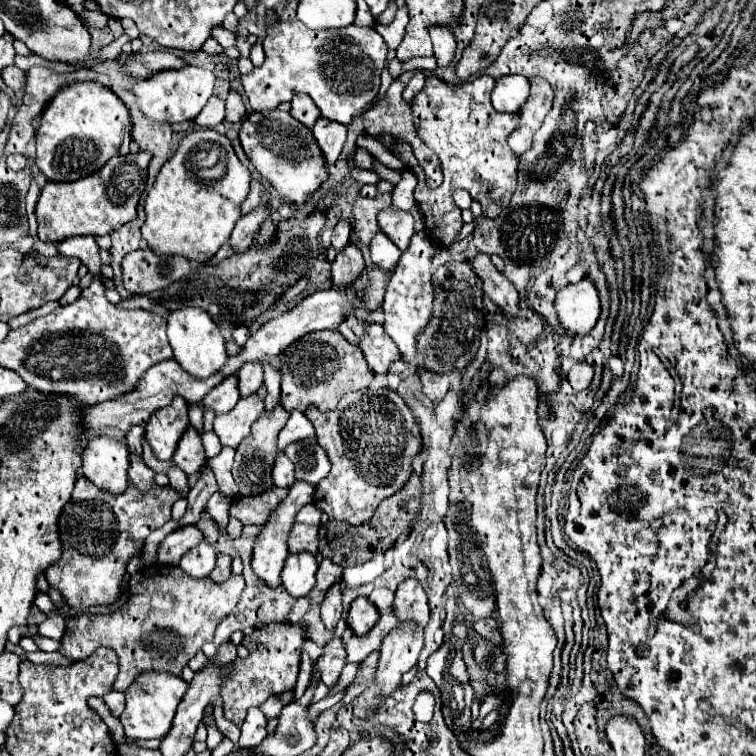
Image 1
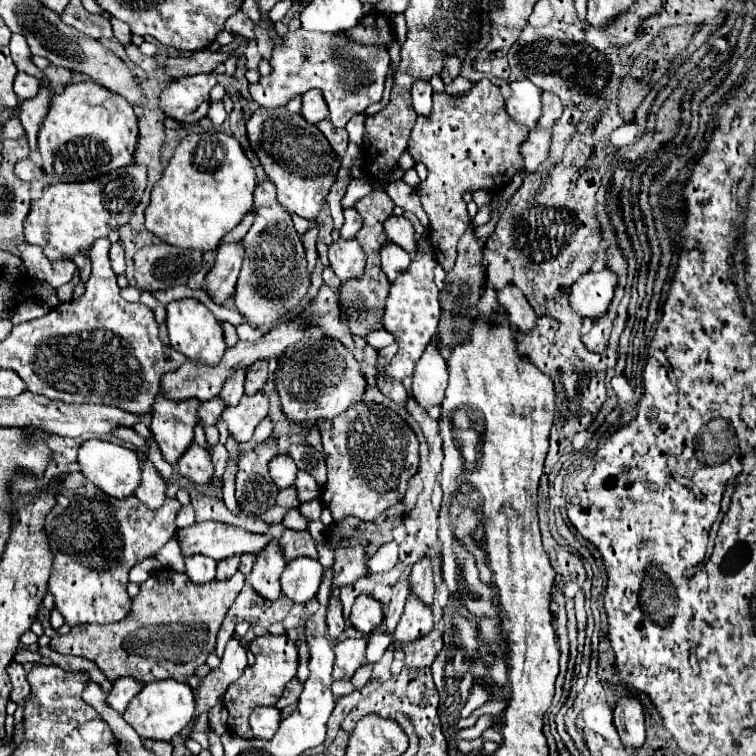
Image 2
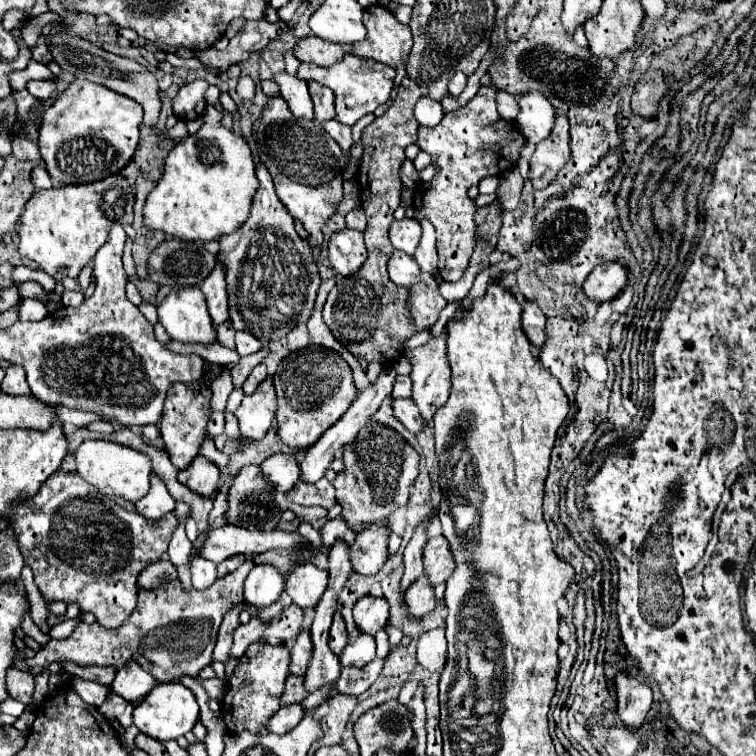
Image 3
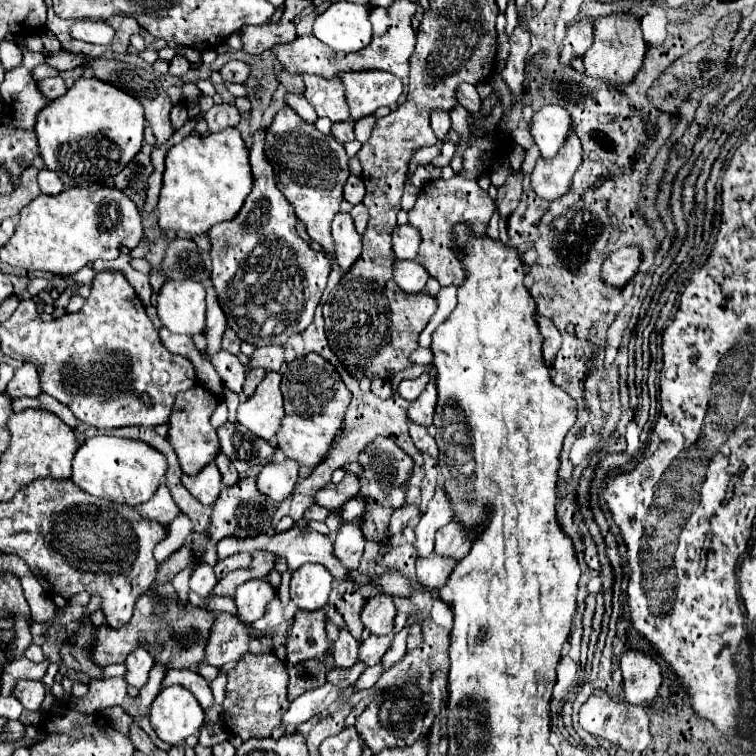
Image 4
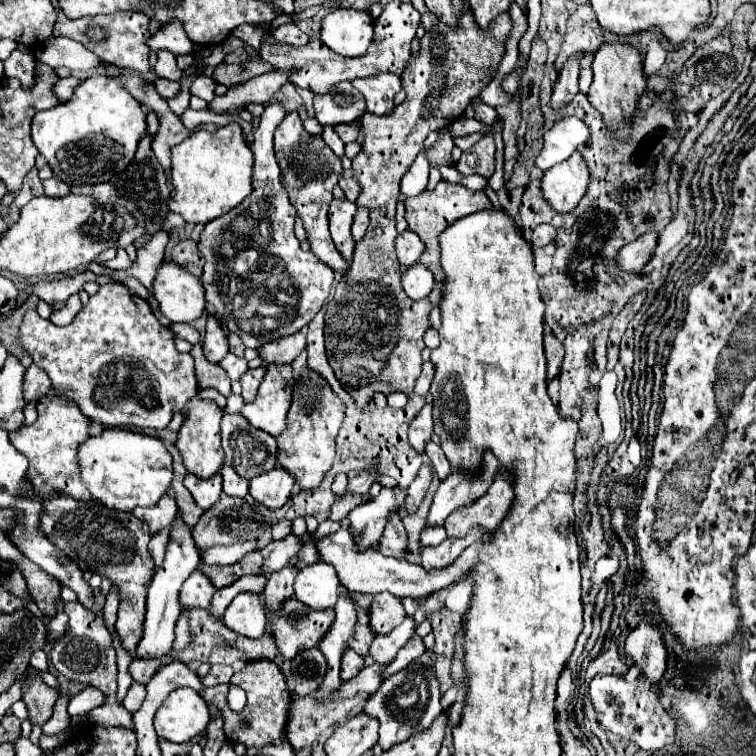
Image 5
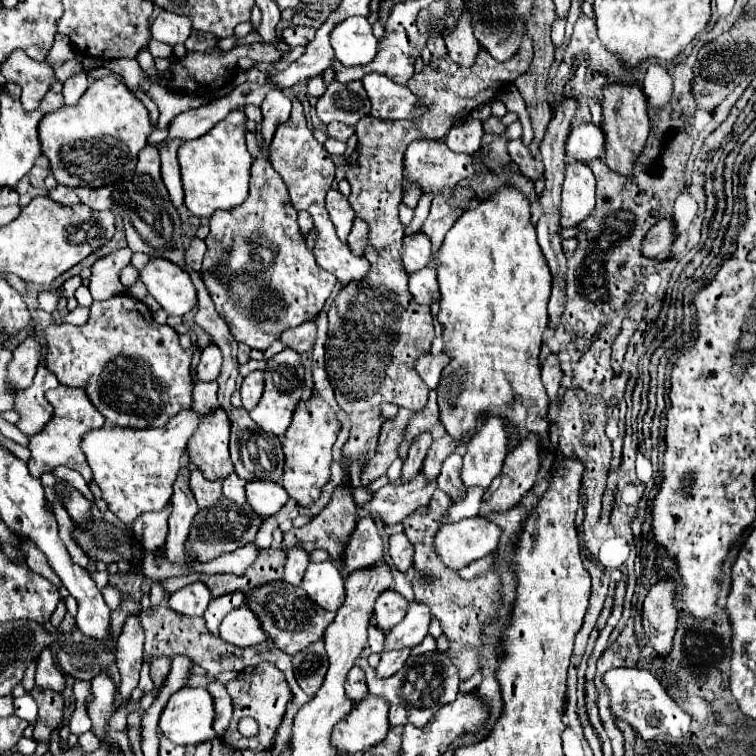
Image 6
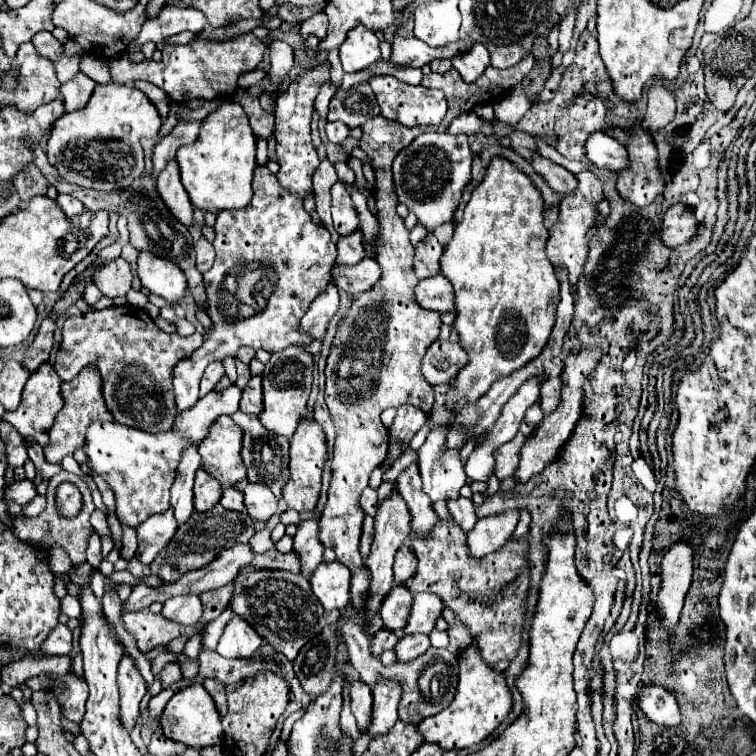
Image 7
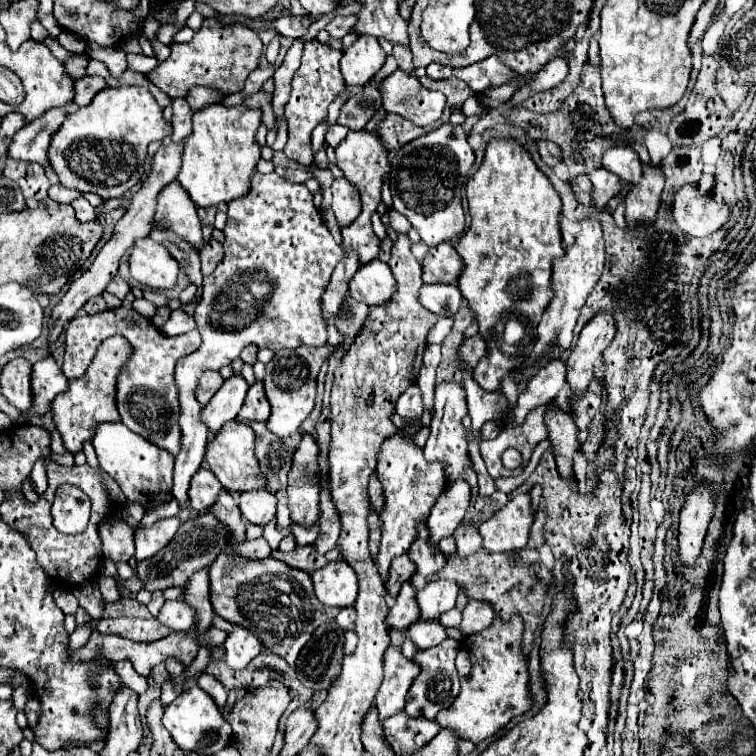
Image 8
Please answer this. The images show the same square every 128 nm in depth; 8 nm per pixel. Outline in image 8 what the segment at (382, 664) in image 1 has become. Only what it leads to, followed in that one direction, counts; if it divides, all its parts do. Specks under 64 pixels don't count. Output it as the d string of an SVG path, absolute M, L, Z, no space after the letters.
M516 494L492 518L478 526L482 546L490 552L512 552L524 548L534 520L530 510L530 494Z

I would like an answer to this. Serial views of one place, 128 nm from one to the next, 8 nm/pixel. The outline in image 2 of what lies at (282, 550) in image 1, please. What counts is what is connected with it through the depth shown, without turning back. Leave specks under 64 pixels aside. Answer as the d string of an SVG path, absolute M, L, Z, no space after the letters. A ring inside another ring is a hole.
M298 472L298 478L296 478L296 490L298 490L298 500L300 504L304 502L310 502L310 500L316 500L320 496L320 486L316 484L316 480L312 480L312 476L308 476L306 472ZM274 538L256 556L256 562L252 566L248 582L266 600L278 600L278 596L280 596L280 574L282 574L284 566L286 566L286 562L282 556L282 548L280 548L278 540Z

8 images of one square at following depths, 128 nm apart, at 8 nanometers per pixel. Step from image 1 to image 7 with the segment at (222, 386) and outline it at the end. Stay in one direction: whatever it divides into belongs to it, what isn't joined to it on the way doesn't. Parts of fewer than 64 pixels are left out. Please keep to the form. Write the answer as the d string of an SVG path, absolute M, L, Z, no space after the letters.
M332 280L332 284L328 284L326 292L320 294L320 298L316 298L312 302L312 308L300 320L300 332L312 336L314 340L322 340L326 326L328 326L330 318L336 314L336 310L338 310L338 290Z

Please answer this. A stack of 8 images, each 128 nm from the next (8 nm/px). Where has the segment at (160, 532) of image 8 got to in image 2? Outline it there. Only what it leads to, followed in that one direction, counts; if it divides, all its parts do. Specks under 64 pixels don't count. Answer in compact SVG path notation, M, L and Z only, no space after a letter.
M146 459L142 462L142 478L140 486L134 492L148 508L160 508L160 504L166 498L166 482L164 478L156 472L156 468L151 461Z

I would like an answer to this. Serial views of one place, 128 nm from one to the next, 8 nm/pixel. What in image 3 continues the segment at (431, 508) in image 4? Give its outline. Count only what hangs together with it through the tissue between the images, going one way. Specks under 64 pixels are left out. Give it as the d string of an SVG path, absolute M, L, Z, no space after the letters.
M428 522L418 526L414 530L414 536L412 540L408 542L406 550L404 550L404 574L402 574L402 580L400 580L400 592L404 594L408 590L408 586L418 580L422 576L422 564L420 564L420 548L424 548L424 540L426 540L426 528L428 528Z

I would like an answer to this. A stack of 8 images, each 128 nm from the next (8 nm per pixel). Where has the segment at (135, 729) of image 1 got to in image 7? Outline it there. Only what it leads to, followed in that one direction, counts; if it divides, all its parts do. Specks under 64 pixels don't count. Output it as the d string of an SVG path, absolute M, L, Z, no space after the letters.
M190 684L184 690L176 692L160 716L160 726L162 726L166 738L170 738L174 742L182 742L186 746L192 746L196 750L222 744L220 714L214 706L212 696L204 690L202 684Z

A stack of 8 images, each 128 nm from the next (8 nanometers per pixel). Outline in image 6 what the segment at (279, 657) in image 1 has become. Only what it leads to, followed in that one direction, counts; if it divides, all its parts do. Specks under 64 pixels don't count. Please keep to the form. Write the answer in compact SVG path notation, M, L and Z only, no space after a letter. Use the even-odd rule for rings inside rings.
M264 662L264 664L258 664L254 666L252 670L244 670L240 672L234 680L226 682L226 690L232 698L232 706L234 706L234 716L232 716L232 724L228 728L228 732L224 734L224 742L230 744L232 748L238 748L238 750L244 750L244 748L252 748L256 752L260 750L268 750L272 746L272 740L276 736L276 730L282 722L282 716L286 712L286 704L288 700L292 698L292 692L290 692L290 686L284 678L284 674L270 662ZM244 716L252 716L256 722L258 722L258 734L254 738L244 738L236 724L240 718Z

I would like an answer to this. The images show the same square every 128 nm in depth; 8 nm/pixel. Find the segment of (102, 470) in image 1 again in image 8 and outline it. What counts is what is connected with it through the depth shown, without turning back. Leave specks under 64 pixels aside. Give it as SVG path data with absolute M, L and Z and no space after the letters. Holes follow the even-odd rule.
M240 374L224 380L220 390L210 398L210 402L200 412L200 420L206 424L208 432L218 432L224 422L234 420L238 416L246 392L248 384ZM104 422L98 424L92 438L100 468L118 482L128 502L138 502L144 510L152 510L158 504L164 504L172 498L172 468L174 456L148 442L140 434L126 428L122 422Z

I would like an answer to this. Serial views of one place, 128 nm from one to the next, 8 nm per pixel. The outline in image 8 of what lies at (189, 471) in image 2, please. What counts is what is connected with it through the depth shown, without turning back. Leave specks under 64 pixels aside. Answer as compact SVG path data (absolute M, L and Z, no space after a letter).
M200 468L194 478L192 478L192 484L190 484L190 508L196 510L196 512L202 512L202 510L208 510L218 494L222 490L222 484L220 480L206 468Z

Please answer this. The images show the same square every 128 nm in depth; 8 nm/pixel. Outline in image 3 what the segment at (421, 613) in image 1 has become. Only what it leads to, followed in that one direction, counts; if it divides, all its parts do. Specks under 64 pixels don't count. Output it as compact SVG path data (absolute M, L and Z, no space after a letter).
M444 536L428 538L424 550L422 550L422 560L424 560L424 574L430 580L430 586L444 584L446 578L452 574L452 554L448 552L448 540Z

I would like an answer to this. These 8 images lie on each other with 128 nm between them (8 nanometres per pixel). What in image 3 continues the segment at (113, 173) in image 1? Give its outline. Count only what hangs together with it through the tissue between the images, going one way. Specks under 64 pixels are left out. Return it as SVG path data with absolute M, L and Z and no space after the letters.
M120 174L92 184L70 184L50 190L36 190L22 212L22 226L18 228L20 254L36 262L38 268L58 280L66 276L78 278L78 272L90 264L100 244L108 240L112 224L132 224L132 206L132 188Z

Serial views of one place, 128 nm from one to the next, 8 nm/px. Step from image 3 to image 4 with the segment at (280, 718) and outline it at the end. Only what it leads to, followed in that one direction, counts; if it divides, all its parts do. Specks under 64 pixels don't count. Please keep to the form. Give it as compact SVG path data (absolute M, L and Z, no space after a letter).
M328 682L322 688L316 688L312 692L304 692L294 702L290 702L288 712L282 716L282 726L288 726L288 724L298 726L298 724L310 720L314 714L322 714L332 702L336 702L338 698L342 698L344 694L350 694L350 692L354 692L354 690L352 688L338 690Z

